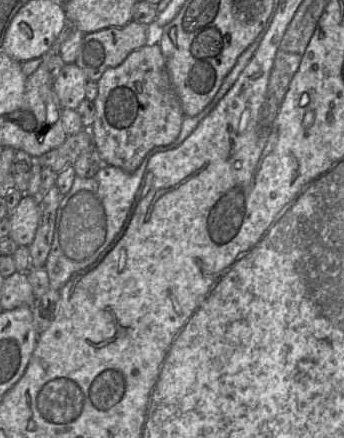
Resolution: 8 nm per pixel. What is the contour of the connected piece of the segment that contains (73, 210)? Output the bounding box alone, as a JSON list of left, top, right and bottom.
[44,25,268,291]

